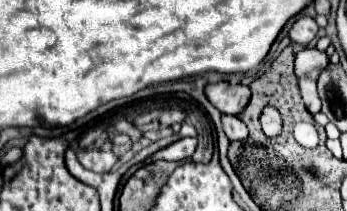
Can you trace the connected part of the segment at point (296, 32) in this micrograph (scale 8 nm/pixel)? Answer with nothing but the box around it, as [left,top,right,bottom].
[289,16,319,46]

